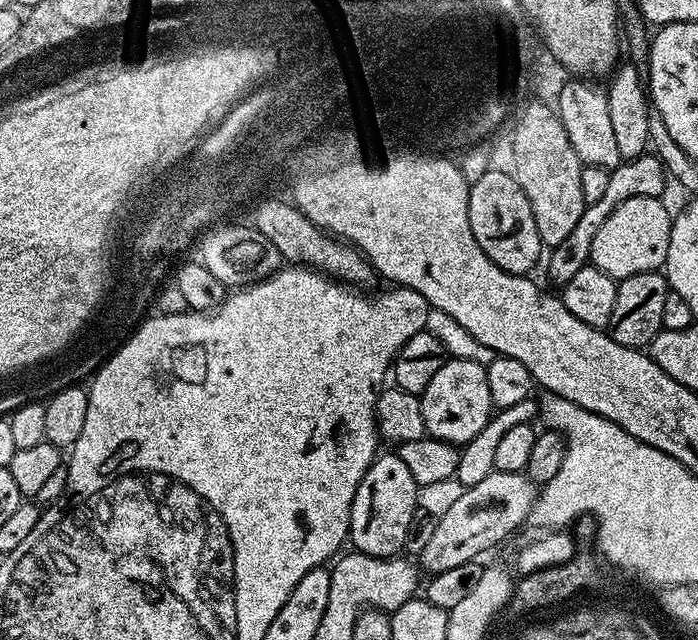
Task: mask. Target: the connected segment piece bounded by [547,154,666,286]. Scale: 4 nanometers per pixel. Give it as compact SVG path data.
M645 154L633 160L621 160L617 168L611 169L610 182L602 199L587 205L574 230L570 230L568 237L563 242L558 242L558 246L547 253L548 276L556 286L570 282L570 278L574 278L578 270L589 267L594 237L598 235L598 229L602 227L602 222L606 222L606 218L610 218L610 214L614 214L614 210L618 210L618 206L622 206L622 202L635 196L663 197L664 180L666 181L666 173L663 162L655 154Z

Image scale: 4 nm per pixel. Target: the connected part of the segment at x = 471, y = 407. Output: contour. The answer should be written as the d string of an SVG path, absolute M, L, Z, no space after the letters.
M445 359L442 370L430 378L430 386L419 397L425 433L453 446L468 444L494 415L490 388L486 386L486 367L473 360Z

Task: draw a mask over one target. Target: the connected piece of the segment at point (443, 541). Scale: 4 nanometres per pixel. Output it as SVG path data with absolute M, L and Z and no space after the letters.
M492 471L489 476L482 478L482 482L478 482L478 486L466 488L450 510L436 517L430 543L426 550L418 553L419 567L423 571L425 568L428 574L435 574L454 566L473 563L480 558L476 556L502 543L523 520L531 517L537 495L537 485L524 472Z

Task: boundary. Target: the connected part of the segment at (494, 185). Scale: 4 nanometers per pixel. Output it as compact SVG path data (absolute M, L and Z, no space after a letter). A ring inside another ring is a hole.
M486 171L482 178L470 184L468 189L468 217L472 237L482 246L482 250L494 254L496 265L507 272L531 273L542 245L540 235L534 226L534 214L530 210L530 198L518 186L511 171Z

